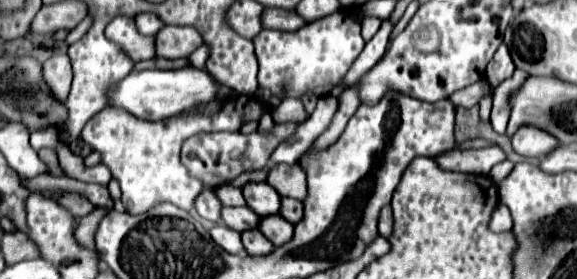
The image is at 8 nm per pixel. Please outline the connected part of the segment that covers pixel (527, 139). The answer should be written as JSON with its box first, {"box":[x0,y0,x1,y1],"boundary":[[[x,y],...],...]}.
{"box":[512,127,558,157],"boundary":[[[522,127],[512,137],[512,149],[524,157],[544,155],[546,151],[550,151],[550,147],[554,147],[554,143],[558,141],[552,135],[546,135],[544,131],[532,127]]]}

